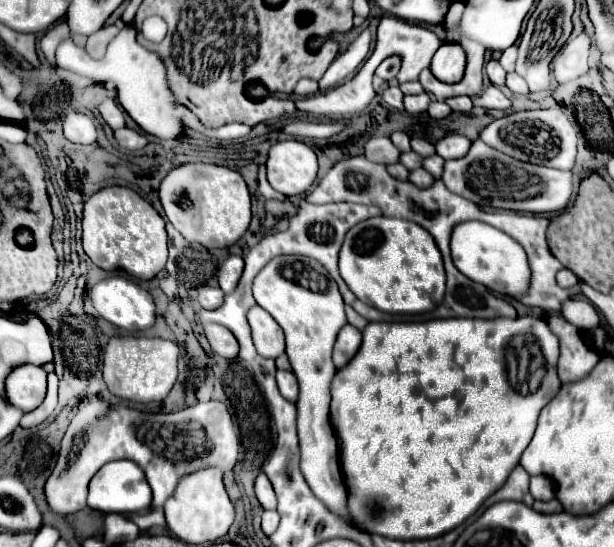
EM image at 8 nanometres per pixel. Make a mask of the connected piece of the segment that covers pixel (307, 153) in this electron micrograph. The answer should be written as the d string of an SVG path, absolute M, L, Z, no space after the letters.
M285 140L277 142L269 150L269 184L285 196L297 196L307 192L317 178L317 168L319 166L315 152L303 142Z

